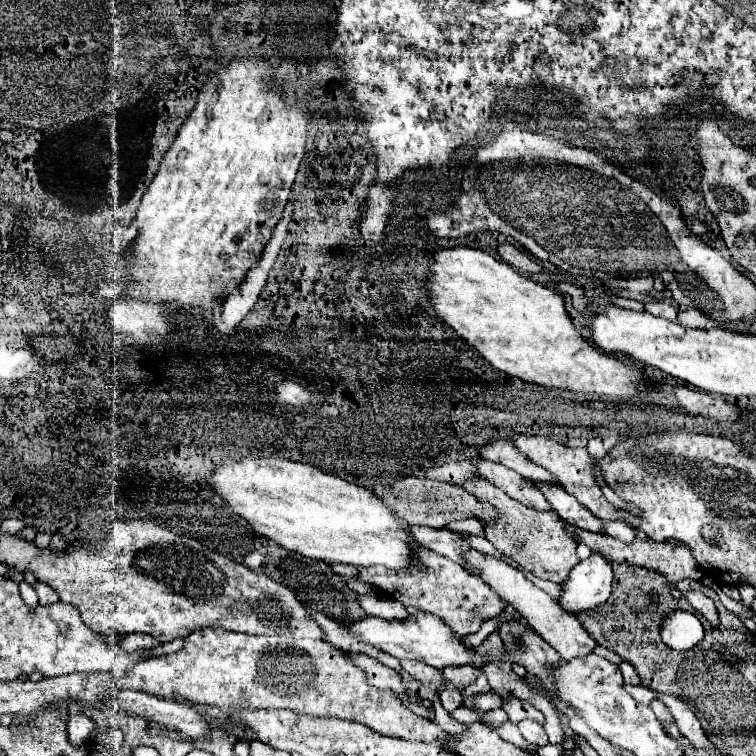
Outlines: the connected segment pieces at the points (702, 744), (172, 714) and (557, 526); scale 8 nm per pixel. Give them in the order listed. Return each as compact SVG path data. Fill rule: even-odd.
M659 694L659 698L667 704L667 708L673 712L673 718L681 730L681 736L685 736L693 748L705 748L705 750L711 750L715 748L713 742L707 738L707 734L703 732L697 716L689 710L689 706L673 696L663 696Z
M121 690L121 692L117 692L117 696L113 696L113 700L117 700L121 706L125 706L125 712L137 714L137 716L145 718L147 722L171 726L171 728L179 730L183 736L189 736L193 740L207 734L213 728L211 724L205 722L205 716L195 712L193 708L189 708L189 706L181 708L181 704L177 704L177 702L161 700L159 696L149 696L145 692Z
M485 478L467 482L465 490L471 492L477 500L489 502L495 508L499 508L501 522L497 526L487 526L485 536L497 550L501 550L505 556L513 558L525 570L533 572L535 576L539 576L543 580L561 584L561 580L565 580L569 576L571 568L575 564L579 564L579 556L575 552L577 540L573 540L573 536L569 536L565 532L565 528L563 528L565 520L557 512L537 512L533 508L527 508L521 502L509 498L505 492L501 492L497 486L493 486Z

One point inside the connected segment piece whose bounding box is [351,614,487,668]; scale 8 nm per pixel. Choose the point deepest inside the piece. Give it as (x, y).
(424, 637)

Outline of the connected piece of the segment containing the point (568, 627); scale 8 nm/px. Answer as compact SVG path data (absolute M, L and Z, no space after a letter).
M469 550L465 554L465 560L475 568L473 574L477 574L477 578L481 578L485 584L489 584L489 588L493 588L509 606L517 608L523 616L525 622L545 640L549 642L563 660L571 660L571 658L581 658L593 652L593 648L597 646L597 642L589 636L589 632L585 632L585 628L579 624L577 616L569 616L565 612L561 612L561 608L557 606L555 598L551 598L547 592L543 592L541 588L537 588L531 580L527 580L519 570L511 568L509 564L505 564L503 560L497 560L495 556L487 556L481 554L477 550Z

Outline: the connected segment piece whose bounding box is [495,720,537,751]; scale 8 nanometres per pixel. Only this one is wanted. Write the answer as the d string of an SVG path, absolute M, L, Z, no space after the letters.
M510 720L495 724L495 731L503 740L511 742L524 750L535 750L536 745L527 742L521 735L518 727Z

